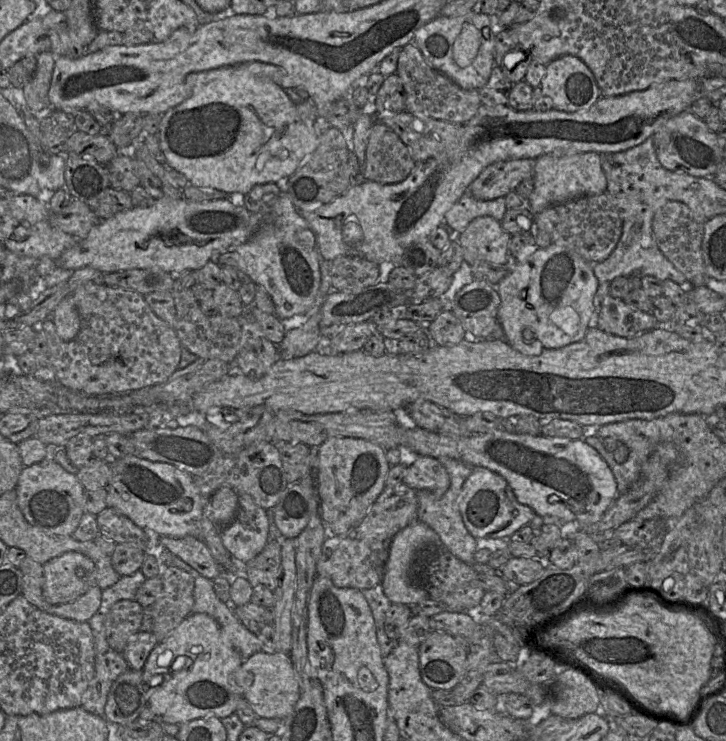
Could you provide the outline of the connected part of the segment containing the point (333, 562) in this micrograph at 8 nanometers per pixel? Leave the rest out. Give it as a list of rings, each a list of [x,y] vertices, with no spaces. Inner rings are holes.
[[[403,482],[385,487],[370,507],[361,523],[345,535],[328,535],[325,539],[317,562],[317,576],[329,578],[339,588],[357,588],[366,590],[382,583],[385,566],[389,558],[390,546],[394,536],[417,520],[417,491]]]

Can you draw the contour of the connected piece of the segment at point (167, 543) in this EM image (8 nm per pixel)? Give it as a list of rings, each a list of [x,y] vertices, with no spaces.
[[[190,535],[184,537],[161,536],[158,538],[158,542],[161,547],[168,549],[206,578],[214,579],[225,573],[207,545],[198,537]]]

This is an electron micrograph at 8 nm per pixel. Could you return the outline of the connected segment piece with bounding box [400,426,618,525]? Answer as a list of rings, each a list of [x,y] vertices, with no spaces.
[[[416,426],[400,428],[400,445],[410,448],[419,456],[452,458],[501,475],[508,482],[518,502],[529,506],[541,517],[550,516],[564,522],[579,521],[583,525],[590,525],[599,521],[618,497],[618,486],[613,472],[602,456],[584,439],[532,436],[505,430],[457,437],[437,434]]]

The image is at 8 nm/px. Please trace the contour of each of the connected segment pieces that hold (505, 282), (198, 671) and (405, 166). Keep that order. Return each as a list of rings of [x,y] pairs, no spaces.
[[[555,243],[546,248],[536,244],[524,246],[511,257],[508,274],[496,285],[500,296],[498,319],[504,340],[527,356],[582,340],[596,312],[598,284],[593,264],[569,248]]]
[[[191,613],[148,656],[142,669],[147,706],[160,720],[181,725],[199,718],[225,718],[243,698],[236,673],[243,660],[221,636],[218,623],[205,613]]]
[[[385,125],[373,127],[364,156],[364,181],[394,184],[406,179],[414,168],[406,145]]]

